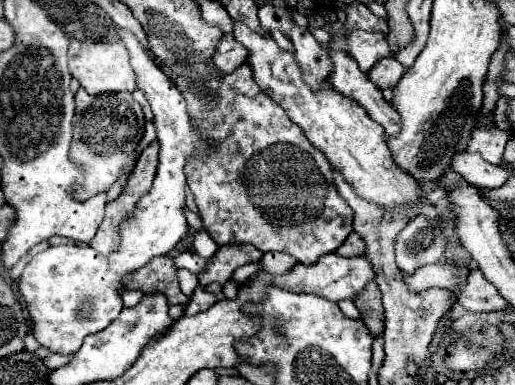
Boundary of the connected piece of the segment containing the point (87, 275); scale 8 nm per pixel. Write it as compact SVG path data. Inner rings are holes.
M115 27L115 31L129 51L131 67L137 75L137 89L145 93L151 105L157 139L161 139L161 159L153 189L137 201L133 213L127 215L127 219L119 227L121 243L117 251L113 251L109 257L103 257L87 245L55 245L47 251L37 253L25 267L19 287L33 321L33 337L41 347L47 347L51 353L61 355L77 353L87 335L103 331L121 313L123 299L119 295L119 289L121 279L127 273L141 269L157 255L167 255L187 235L189 225L183 215L187 181L183 167L191 155L195 155L197 151L207 151L207 145L201 143L197 131L189 121L183 95L175 89L175 85L171 85L167 75L151 61L151 57L147 57L147 51L143 49L143 45L139 45L139 41L135 41L133 33L127 33L119 27Z

